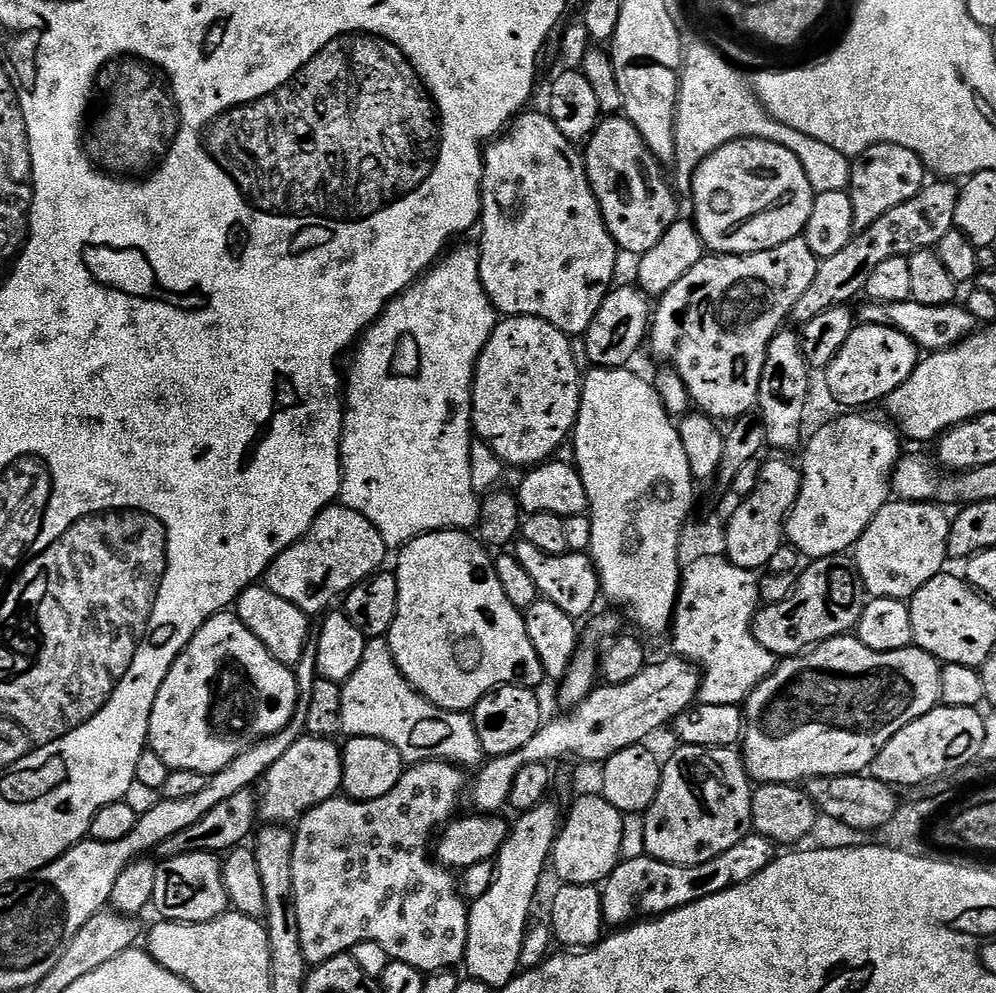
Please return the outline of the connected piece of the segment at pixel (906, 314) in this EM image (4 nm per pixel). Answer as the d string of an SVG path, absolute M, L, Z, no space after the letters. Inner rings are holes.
M913 299L903 300L902 302L873 300L864 302L860 312L858 308L858 320L860 324L897 328L902 334L906 334L906 338L914 341L917 349L931 354L941 352L947 348L954 348L977 331L977 320L968 313L967 307L960 305L959 308L958 305L959 303L953 302L951 304L939 304L938 306L926 306L922 302Z

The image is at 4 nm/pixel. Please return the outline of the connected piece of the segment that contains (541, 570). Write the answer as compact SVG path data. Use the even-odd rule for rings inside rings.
M523 539L515 545L514 555L534 580L539 595L554 602L554 606L558 606L558 610L562 610L568 616L581 618L580 616L586 615L595 606L596 599L601 599L600 575L596 572L591 555L567 551L561 556L551 556L546 554L546 550L538 550L538 546Z

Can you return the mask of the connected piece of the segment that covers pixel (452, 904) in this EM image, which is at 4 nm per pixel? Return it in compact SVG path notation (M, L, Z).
M427 760L421 764L413 764L405 767L402 778L398 778L398 786L394 786L394 790L390 790L390 794L373 800L333 798L322 802L314 810L307 812L295 825L293 888L294 898L297 902L298 927L301 930L301 950L309 966L321 964L335 956L351 953L352 948L358 946L358 942L378 942L378 946L382 946L388 951L391 959L406 962L425 974L455 969L457 967L455 964L459 965L463 961L466 938L468 937L468 909L470 904L464 899L460 891L457 877L434 859L430 849L433 847L434 837L445 824L457 815L456 807L459 806L460 799L466 796L466 789L469 787L470 780L469 777L468 780L464 777L464 772L463 767L451 764L449 760Z

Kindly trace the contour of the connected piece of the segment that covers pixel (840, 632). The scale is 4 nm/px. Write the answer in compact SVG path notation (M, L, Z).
M848 554L823 557L821 560L811 561L799 573L792 592L785 600L777 604L764 604L761 612L751 617L750 631L753 638L777 658L799 656L801 652L809 651L818 644L824 644L830 638L849 635L860 623L865 603L864 584L860 580L860 573L856 570L855 559Z

